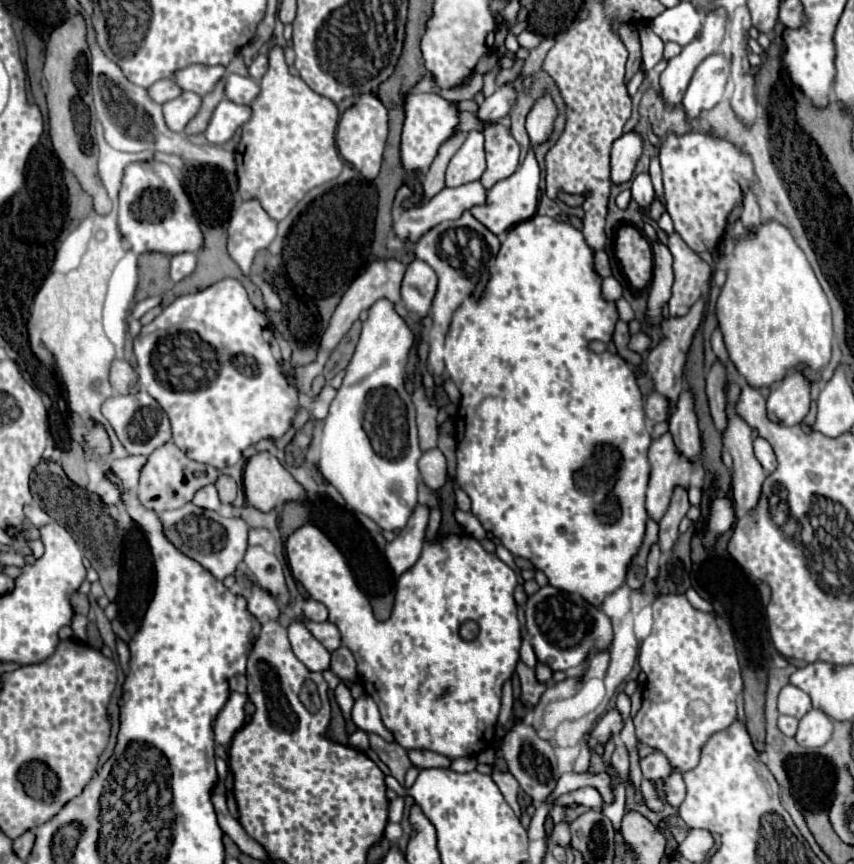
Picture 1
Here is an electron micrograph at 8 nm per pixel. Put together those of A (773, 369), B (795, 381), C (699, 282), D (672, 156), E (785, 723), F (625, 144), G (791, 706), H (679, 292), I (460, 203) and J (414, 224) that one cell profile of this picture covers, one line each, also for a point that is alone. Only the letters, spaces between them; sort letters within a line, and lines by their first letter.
A
B
C H
D
E
F
G
I J

